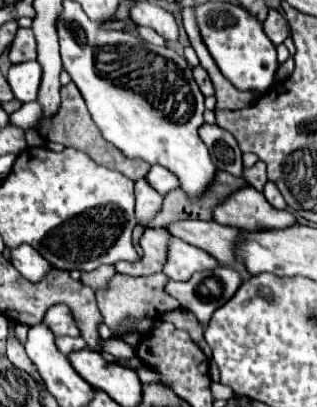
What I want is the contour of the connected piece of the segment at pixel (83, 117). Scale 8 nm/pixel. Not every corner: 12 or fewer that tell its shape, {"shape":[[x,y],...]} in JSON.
{"shape":[[75,83],[61,87],[61,107],[39,121],[43,141],[87,153],[131,181],[149,167],[123,157],[93,125]]}

